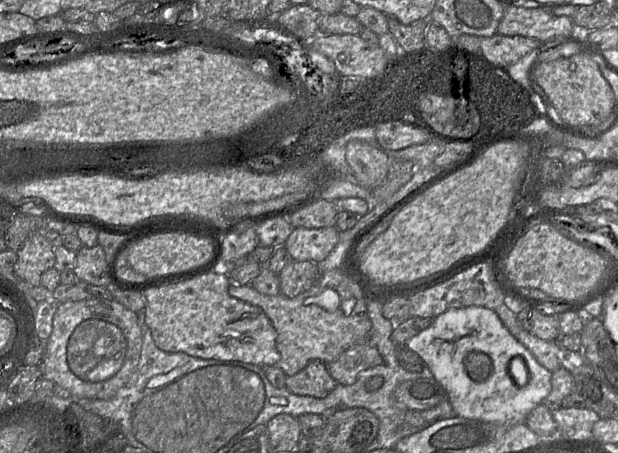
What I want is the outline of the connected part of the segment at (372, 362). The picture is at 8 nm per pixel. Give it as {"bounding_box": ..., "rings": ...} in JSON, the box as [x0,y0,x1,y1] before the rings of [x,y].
{"bounding_box":[325,338,382,385],"rings":[[[368,338],[367,341],[348,348],[335,361],[325,364],[329,374],[338,384],[352,385],[361,371],[382,363],[382,356]]]}

